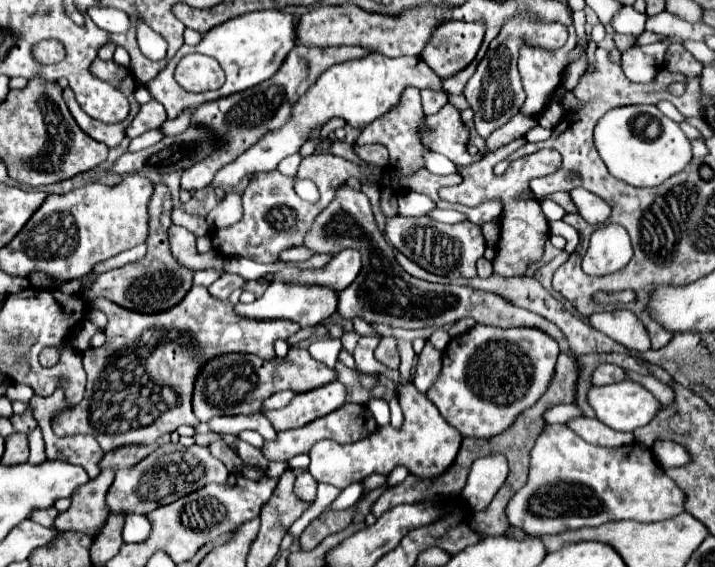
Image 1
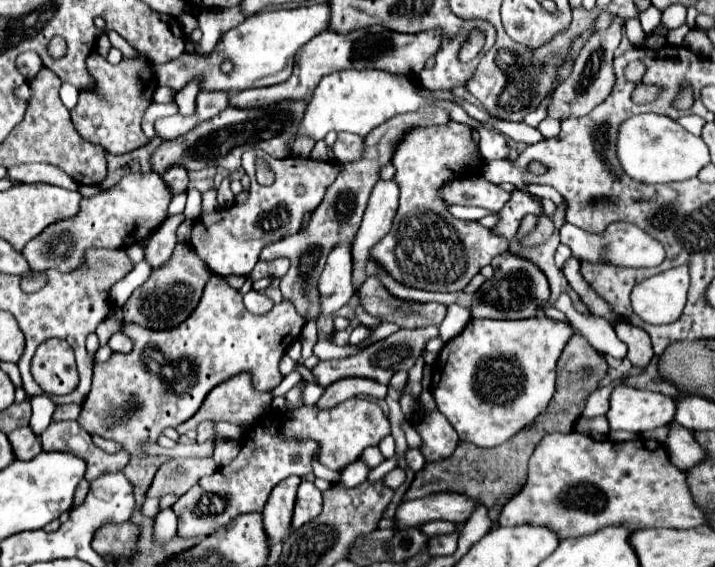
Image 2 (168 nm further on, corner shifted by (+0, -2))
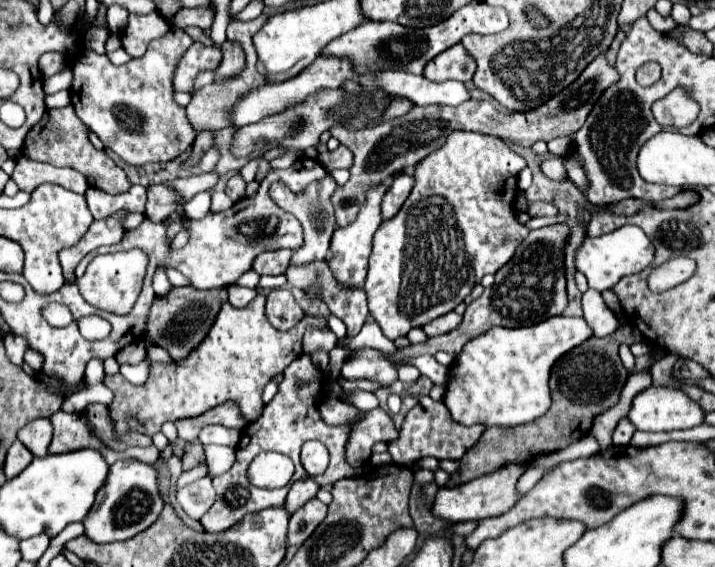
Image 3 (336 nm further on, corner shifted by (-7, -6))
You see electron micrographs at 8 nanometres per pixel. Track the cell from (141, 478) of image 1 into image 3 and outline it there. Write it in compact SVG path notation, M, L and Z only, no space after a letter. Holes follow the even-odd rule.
M192 443L186 445L186 453L182 457L182 469L184 471L192 471L198 465L206 463L206 455L204 455L204 447L200 443Z

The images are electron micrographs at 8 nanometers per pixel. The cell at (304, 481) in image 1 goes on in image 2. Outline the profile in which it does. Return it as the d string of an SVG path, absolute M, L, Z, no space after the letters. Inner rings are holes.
M303 479L303 483L299 485L299 491L297 491L297 501L295 501L293 519L291 519L291 531L309 523L319 513L321 513L321 491L311 481Z

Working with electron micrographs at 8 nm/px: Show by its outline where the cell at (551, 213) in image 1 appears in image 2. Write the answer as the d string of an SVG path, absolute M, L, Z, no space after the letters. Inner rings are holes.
M565 223L559 234L560 242L571 249L573 257L579 263L587 261L587 263L605 263L605 265L635 269L635 267L657 267L665 257L663 245L633 223L611 223L603 233L588 233L571 223Z

